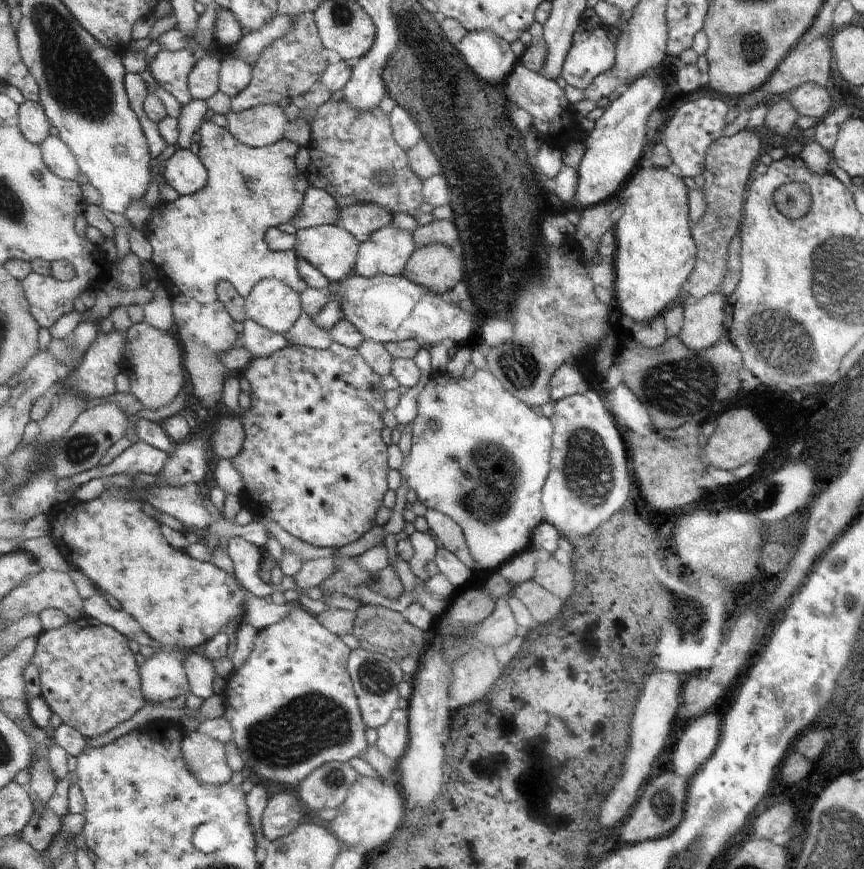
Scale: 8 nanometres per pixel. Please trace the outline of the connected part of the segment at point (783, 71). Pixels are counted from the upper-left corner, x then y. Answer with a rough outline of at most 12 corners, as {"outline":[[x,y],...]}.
{"outline":[[823,38],[791,50],[760,87],[783,94],[825,87],[832,50]]}

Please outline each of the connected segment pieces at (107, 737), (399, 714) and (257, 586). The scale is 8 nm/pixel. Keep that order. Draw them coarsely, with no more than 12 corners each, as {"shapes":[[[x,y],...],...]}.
{"shapes":[[[161,704],[145,706],[129,721],[108,734],[87,738],[91,747],[111,744],[117,738],[153,721],[179,723],[184,708]],[[395,709],[378,750],[398,763],[409,748],[409,715]],[[233,538],[227,550],[240,583],[259,598],[271,596],[261,578],[265,558],[249,541]]]}

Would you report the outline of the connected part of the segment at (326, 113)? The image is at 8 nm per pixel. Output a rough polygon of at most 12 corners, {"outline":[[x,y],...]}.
{"outline":[[327,101],[311,187],[419,218],[424,180],[380,108]]}

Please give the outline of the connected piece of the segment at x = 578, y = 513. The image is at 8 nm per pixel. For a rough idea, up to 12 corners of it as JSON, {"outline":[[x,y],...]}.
{"outline":[[595,390],[555,402],[545,521],[589,536],[631,492]]}

